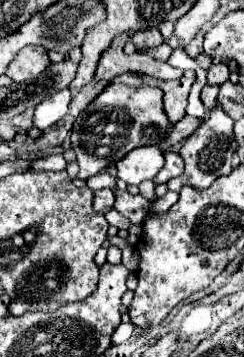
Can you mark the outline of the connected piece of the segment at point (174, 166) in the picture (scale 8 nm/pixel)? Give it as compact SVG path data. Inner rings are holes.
M164 151L164 159L166 159L164 167L158 171L154 183L166 183L168 179L182 175L184 165L182 165L182 157L176 151Z

